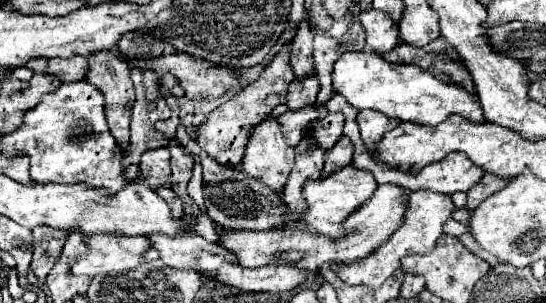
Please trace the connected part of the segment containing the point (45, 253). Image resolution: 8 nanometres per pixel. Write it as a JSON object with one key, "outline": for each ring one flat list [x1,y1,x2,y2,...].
{"outline":[[38,225,32,233,34,233,34,255,30,269,36,277,44,279,58,261,68,233,64,229,52,229,48,225,46,227]]}

